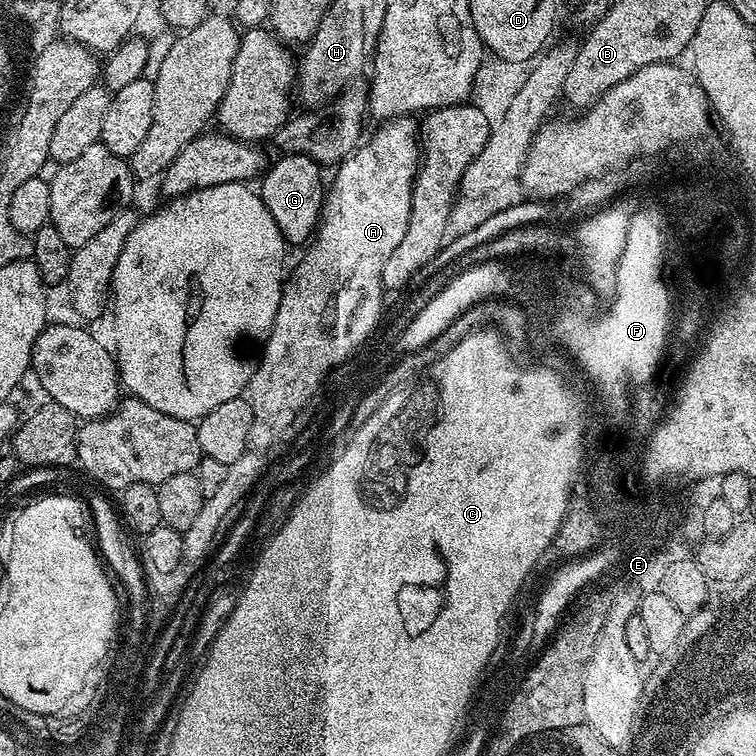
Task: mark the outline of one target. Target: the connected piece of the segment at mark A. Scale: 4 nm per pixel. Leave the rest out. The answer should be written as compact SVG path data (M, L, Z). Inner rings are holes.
M409 115L383 121L372 137L369 135L355 152L340 161L335 169L336 177L327 185L316 235L307 245L305 260L293 272L291 269L287 277L274 326L246 389L246 399L252 408L248 443L253 449L276 448L273 440L283 435L285 424L288 424L296 408L304 403L305 397L316 387L324 369L344 357L353 345L359 344L372 324L375 324L383 274L388 271L393 259L391 256L399 250L400 243L403 245L408 238L412 194L422 159L422 136L417 121L415 124L413 120Z

